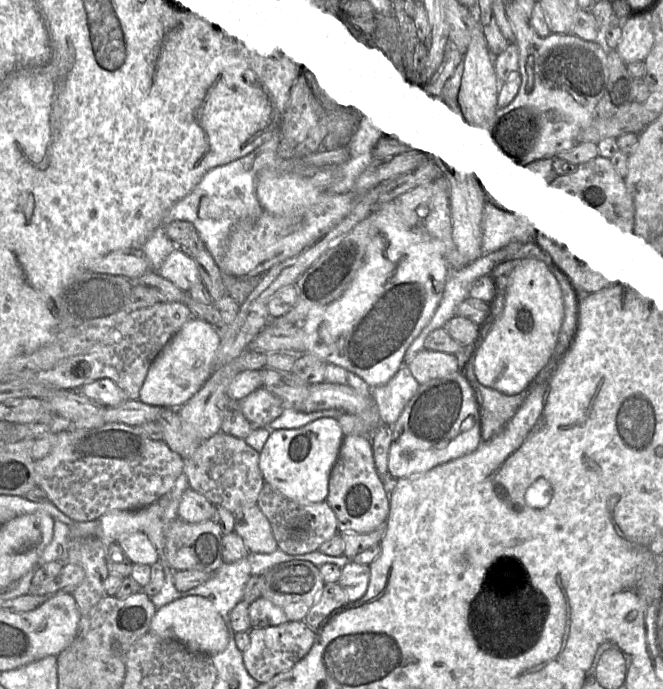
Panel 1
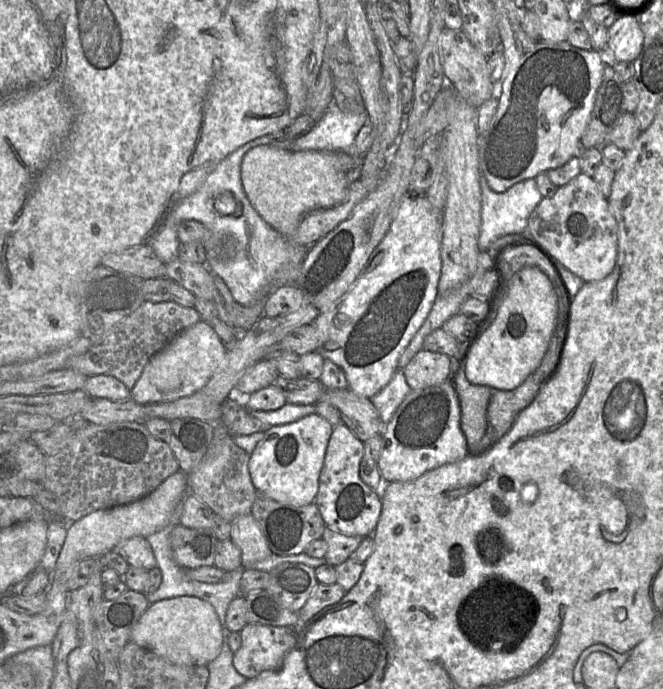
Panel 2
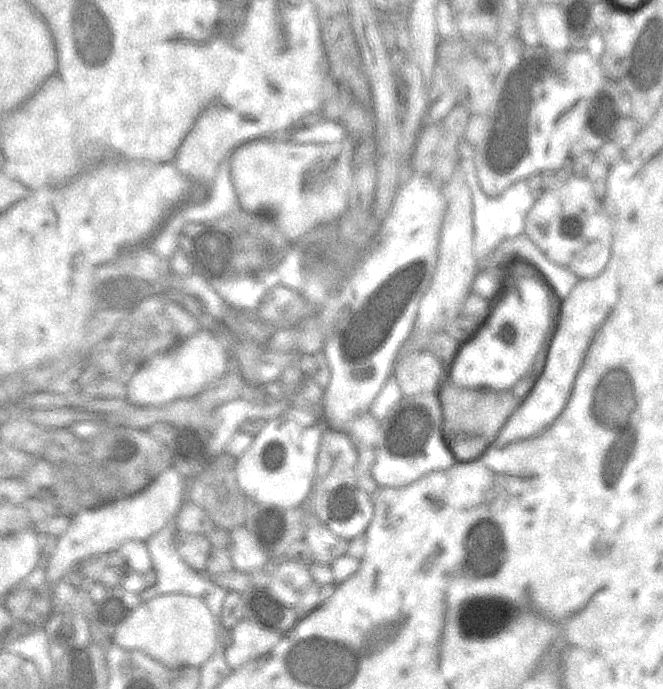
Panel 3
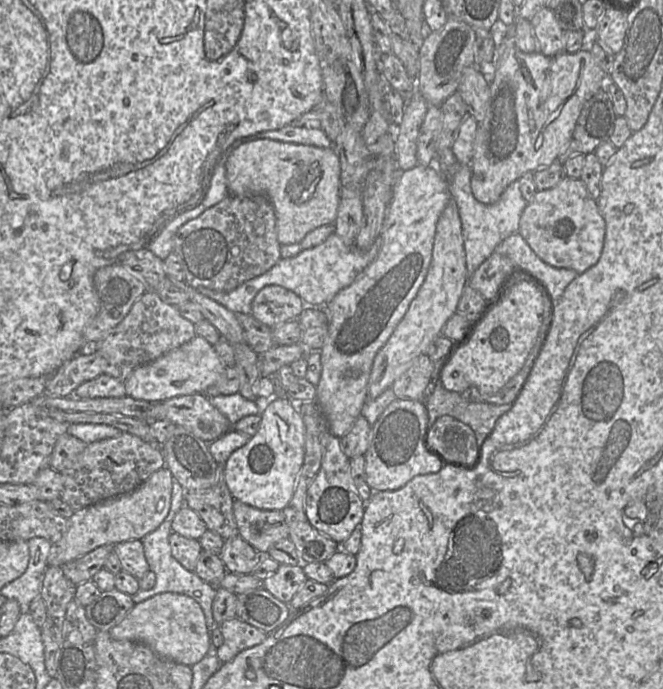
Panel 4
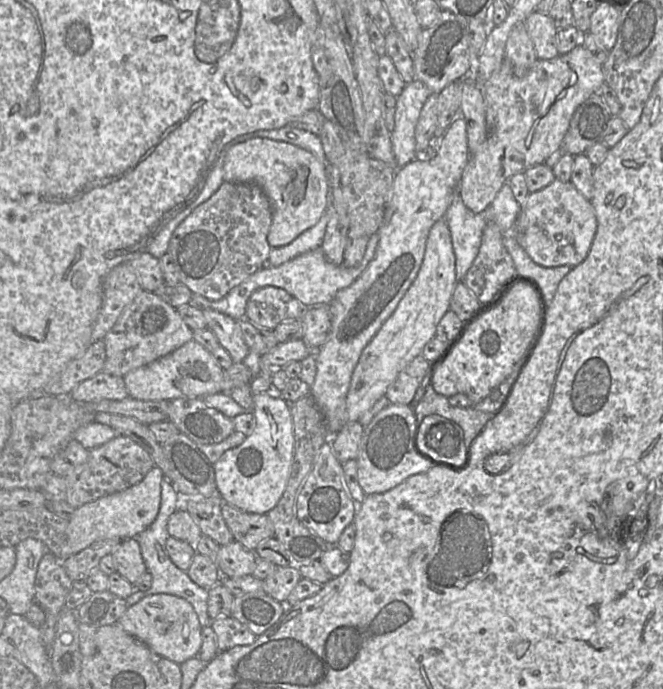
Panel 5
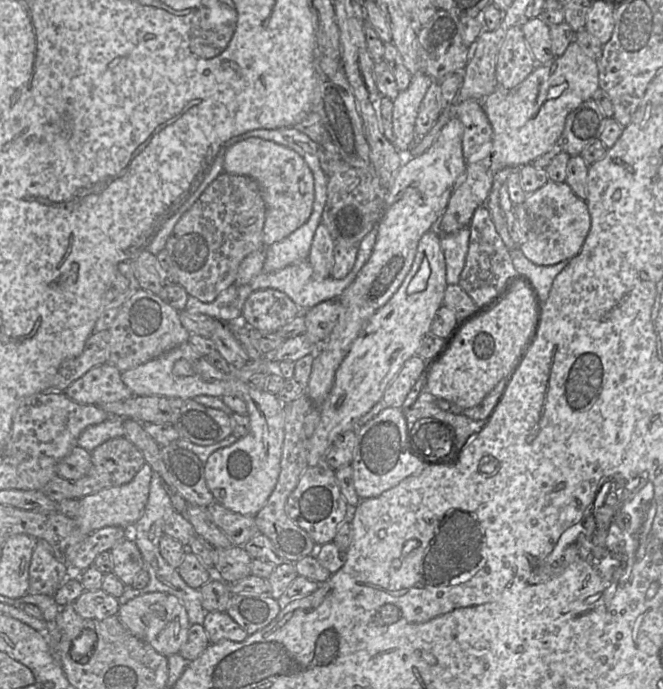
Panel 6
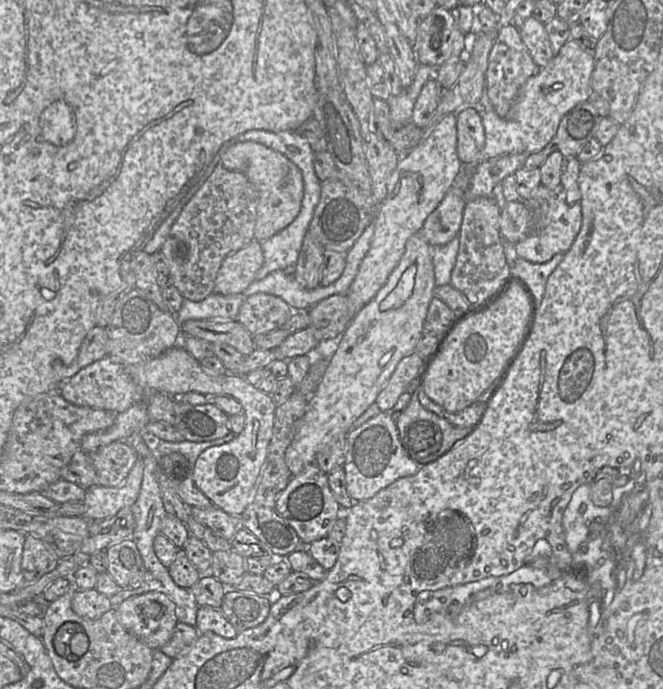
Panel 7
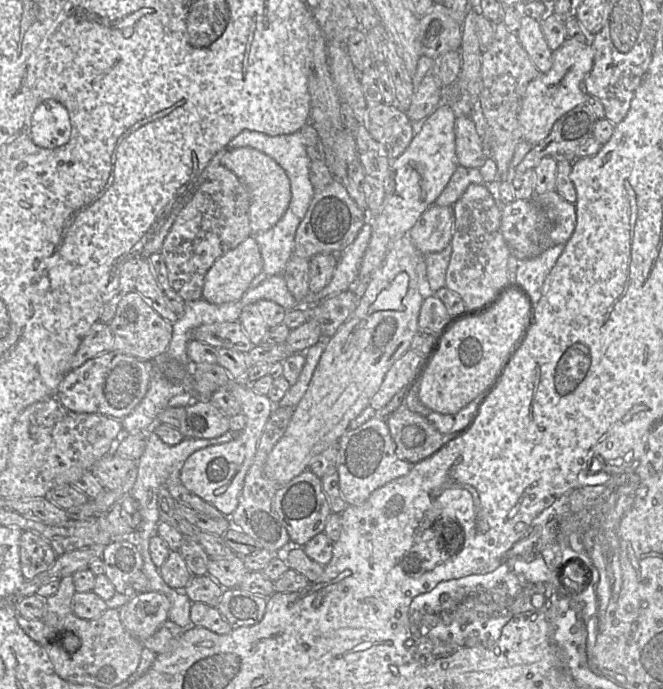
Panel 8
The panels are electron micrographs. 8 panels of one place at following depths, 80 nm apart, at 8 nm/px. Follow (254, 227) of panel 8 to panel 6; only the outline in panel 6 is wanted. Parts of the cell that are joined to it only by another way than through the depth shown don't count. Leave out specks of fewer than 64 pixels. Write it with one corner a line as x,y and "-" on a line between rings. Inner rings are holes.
249,138
225,148
223,170
228,174
252,178
258,183
266,209
262,231
266,247
283,240
309,219
314,201
314,177
304,159
294,150
260,138

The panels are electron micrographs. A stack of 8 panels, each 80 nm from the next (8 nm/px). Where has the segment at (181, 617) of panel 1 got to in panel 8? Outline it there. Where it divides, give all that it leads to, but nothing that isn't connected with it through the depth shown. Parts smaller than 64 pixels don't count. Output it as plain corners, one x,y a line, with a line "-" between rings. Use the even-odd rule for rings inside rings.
142,592
132,595
119,608
119,618
124,628
139,641
155,634
168,620
171,601
159,592

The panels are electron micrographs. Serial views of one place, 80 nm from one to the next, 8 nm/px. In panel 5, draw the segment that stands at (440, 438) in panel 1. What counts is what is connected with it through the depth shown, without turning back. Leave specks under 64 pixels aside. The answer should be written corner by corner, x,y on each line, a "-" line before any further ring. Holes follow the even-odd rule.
390,404
377,414
365,427
357,457
358,482
366,495
384,493
405,481
410,476
427,472
431,467
438,466
429,456
423,456
417,449
415,438
418,422
414,409
410,405

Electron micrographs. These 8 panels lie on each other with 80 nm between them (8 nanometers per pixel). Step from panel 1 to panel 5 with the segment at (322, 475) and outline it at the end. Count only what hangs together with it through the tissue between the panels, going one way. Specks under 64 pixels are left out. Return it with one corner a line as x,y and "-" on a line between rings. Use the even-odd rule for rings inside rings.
274,390
253,395
256,427
243,443
227,450
214,463
215,482
225,503
244,512
267,514
280,500
291,472
294,456
294,429
290,403

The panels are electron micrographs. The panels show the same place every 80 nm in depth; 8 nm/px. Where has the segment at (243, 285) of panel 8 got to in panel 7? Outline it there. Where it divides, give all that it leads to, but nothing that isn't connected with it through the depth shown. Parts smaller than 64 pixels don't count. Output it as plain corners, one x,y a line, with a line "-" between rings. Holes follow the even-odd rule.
252,240
222,262
215,280
215,294
241,294
255,281
256,273
264,263
260,243

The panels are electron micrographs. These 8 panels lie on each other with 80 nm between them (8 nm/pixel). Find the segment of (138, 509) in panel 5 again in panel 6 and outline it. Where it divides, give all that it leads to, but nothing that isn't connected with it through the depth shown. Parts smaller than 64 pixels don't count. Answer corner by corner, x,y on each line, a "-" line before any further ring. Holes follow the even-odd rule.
145,463
134,478
121,486
103,489
80,499
77,521
84,536
107,526
131,528
143,515
149,497
153,470

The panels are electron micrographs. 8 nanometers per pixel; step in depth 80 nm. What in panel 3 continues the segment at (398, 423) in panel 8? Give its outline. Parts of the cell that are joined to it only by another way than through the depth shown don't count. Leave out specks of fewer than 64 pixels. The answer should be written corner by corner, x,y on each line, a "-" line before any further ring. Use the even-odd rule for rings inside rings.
450,380
441,383
437,393
442,408
444,441
450,452
461,458
473,458
484,454
523,400
517,399
511,391
459,387

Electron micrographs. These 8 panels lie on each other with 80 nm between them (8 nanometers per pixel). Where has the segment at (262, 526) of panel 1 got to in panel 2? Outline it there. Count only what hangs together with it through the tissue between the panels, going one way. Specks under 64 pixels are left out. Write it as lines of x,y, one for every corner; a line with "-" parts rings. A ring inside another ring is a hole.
252,514
240,515
231,523
230,540
241,550
241,568
252,568
255,563
271,556
267,540

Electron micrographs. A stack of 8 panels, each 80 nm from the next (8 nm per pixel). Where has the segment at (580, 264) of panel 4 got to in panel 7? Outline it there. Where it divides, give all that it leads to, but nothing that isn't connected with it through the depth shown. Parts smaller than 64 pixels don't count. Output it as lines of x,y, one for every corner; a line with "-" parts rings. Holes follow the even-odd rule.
561,184
555,188
539,185
527,199
520,200
525,201
530,210
531,233
526,239
515,244
518,257
533,263
544,263
558,253
565,254
571,248
582,226
582,209
580,202
569,202
567,200
566,190

